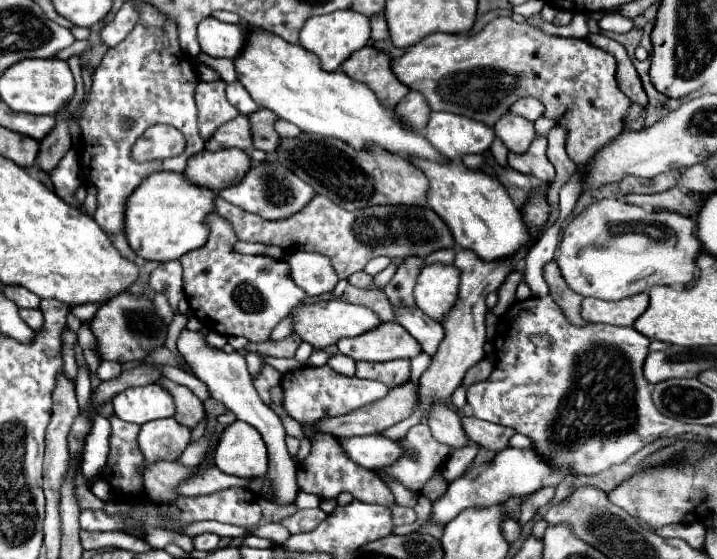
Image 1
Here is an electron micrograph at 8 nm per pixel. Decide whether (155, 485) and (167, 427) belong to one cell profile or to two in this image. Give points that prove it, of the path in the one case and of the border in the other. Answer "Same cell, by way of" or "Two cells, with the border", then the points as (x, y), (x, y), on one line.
Two cells, with the border (145, 461), (178, 461)

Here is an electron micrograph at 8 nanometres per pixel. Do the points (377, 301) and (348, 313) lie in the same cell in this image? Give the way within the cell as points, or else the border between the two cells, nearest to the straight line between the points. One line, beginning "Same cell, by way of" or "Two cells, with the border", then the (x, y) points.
Two cells, with the border (341, 299), (369, 308), (372, 312), (376, 313), (376, 316), (379, 316), (381, 321)

